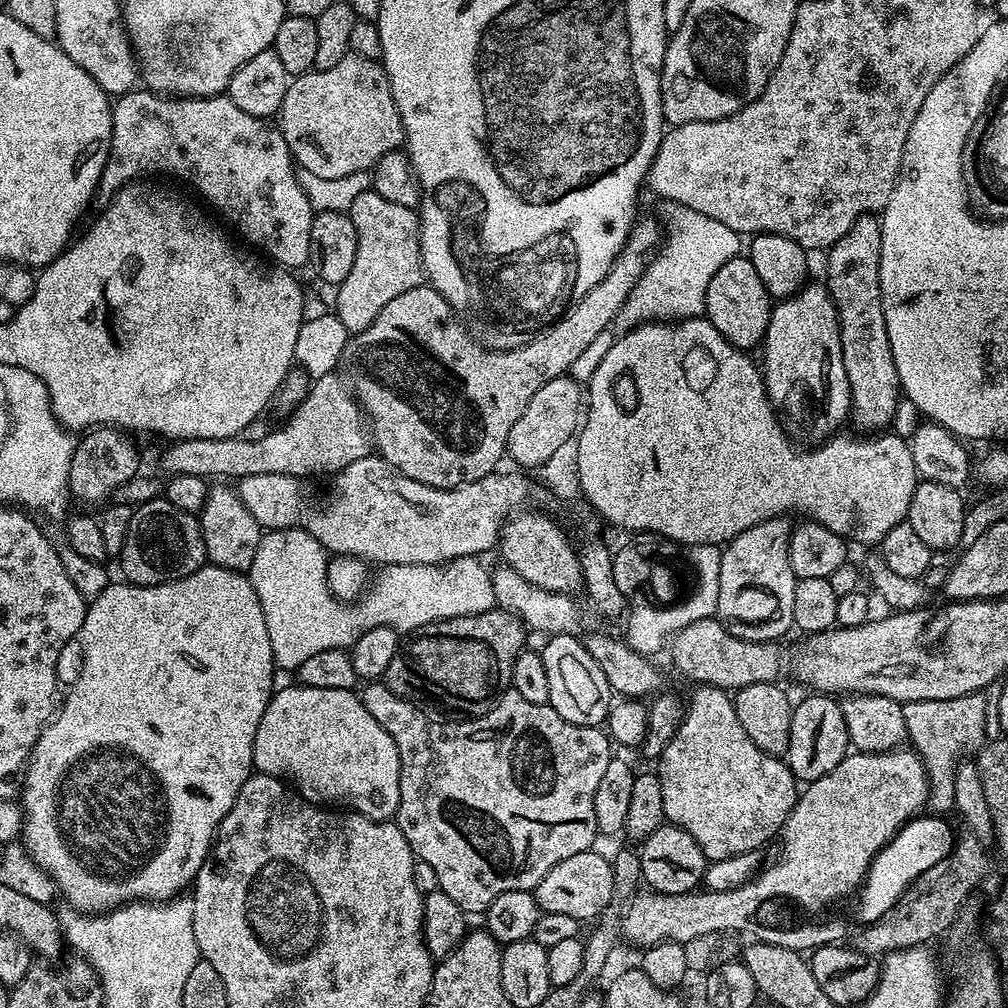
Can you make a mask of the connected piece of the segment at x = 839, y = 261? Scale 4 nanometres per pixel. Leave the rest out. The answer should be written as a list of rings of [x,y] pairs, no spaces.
[[[875,215],[859,216],[834,242],[834,246],[827,249],[828,280],[826,287],[838,314],[840,323],[840,341],[842,342],[842,362],[846,366],[846,378],[852,391],[852,406],[850,409],[851,423],[861,424],[864,428],[884,430],[889,427],[894,418],[894,410],[902,399],[902,389],[898,378],[898,366],[894,366],[894,354],[890,350],[890,334],[886,334],[886,314],[880,293],[880,259],[882,258],[882,230],[879,219]]]

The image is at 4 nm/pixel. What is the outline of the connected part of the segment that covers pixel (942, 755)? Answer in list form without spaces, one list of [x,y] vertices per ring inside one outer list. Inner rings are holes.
[[[971,692],[954,699],[924,699],[905,701],[901,708],[909,741],[918,752],[927,772],[929,795],[925,803],[927,815],[944,816],[955,809],[954,774],[958,764],[967,756],[977,753],[986,742],[986,718],[990,716],[988,704],[980,692]]]

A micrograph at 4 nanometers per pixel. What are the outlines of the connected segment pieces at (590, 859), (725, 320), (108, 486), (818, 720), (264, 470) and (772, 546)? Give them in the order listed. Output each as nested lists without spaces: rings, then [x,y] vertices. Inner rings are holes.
[[[589,850],[558,862],[558,866],[554,866],[554,870],[550,870],[546,878],[538,882],[534,895],[541,912],[566,914],[581,922],[592,922],[604,912],[603,908],[612,898],[614,899],[615,892],[615,878],[609,857],[599,856],[596,850]]]
[[[747,255],[730,258],[730,262],[710,278],[704,303],[706,319],[736,348],[752,350],[755,344],[757,347],[763,341],[773,307],[773,297],[768,295],[766,286],[762,286],[762,278],[758,278],[758,270],[754,270]]]
[[[97,426],[81,436],[84,437],[76,440],[76,449],[70,462],[68,491],[71,499],[81,500],[84,504],[96,504],[104,499],[107,501],[117,488],[128,484],[130,478],[141,471],[140,452],[132,445],[133,437],[116,426]]]
[[[811,694],[801,704],[792,709],[790,722],[790,746],[786,763],[797,781],[811,782],[822,778],[822,774],[830,774],[838,762],[849,755],[850,741],[846,718],[842,718],[841,701],[828,694]]]
[[[339,375],[313,379],[304,399],[295,406],[292,414],[289,424],[281,428],[273,427],[261,440],[246,440],[243,435],[238,435],[171,441],[167,445],[169,448],[160,456],[160,464],[168,476],[229,476],[232,479],[229,481],[237,482],[248,475],[258,474],[297,478],[320,476],[323,472],[337,474],[352,462],[373,455],[372,434],[366,417],[347,383]]]
[[[775,516],[772,520],[767,520],[761,524],[750,526],[750,530],[746,530],[742,534],[738,534],[733,540],[727,541],[726,547],[721,551],[722,571],[718,573],[718,606],[716,607],[716,616],[719,621],[724,624],[726,630],[736,636],[738,639],[751,641],[779,641],[787,634],[788,631],[793,631],[794,625],[792,619],[794,618],[794,590],[796,589],[797,578],[794,570],[790,566],[790,538],[792,537],[792,529],[794,527],[793,521],[784,516]]]

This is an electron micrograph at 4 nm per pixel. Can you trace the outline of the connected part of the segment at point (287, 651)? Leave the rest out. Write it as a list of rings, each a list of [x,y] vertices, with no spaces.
[[[278,529],[276,531],[265,531],[260,538],[258,546],[258,554],[254,554],[254,562],[252,563],[252,571],[250,579],[254,590],[258,594],[258,602],[262,606],[262,614],[266,618],[266,634],[270,634],[270,646],[272,647],[272,658],[277,669],[289,668],[295,670],[302,666],[302,662],[306,662],[306,658],[311,658],[314,654],[320,653],[321,650],[334,650],[335,648],[351,649],[356,643],[356,639],[362,634],[366,634],[366,630],[374,630],[374,626],[386,626],[387,628],[395,628],[401,634],[407,634],[416,628],[421,628],[427,624],[434,622],[442,622],[450,618],[473,616],[474,614],[486,613],[493,611],[497,605],[495,600],[493,580],[489,567],[486,568],[479,557],[468,556],[460,557],[457,560],[449,560],[445,564],[410,564],[410,565],[383,565],[379,569],[380,577],[371,581],[370,587],[355,602],[345,602],[336,599],[333,596],[330,586],[328,585],[328,561],[329,553],[325,551],[323,545],[319,543],[308,532],[302,529]]]

